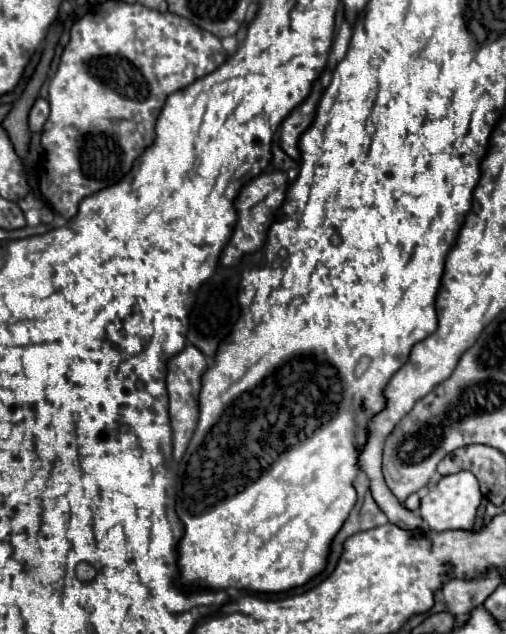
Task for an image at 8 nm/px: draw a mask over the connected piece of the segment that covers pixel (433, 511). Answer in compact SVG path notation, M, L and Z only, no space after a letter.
M456 472L450 476L442 476L438 482L434 482L428 488L428 494L420 500L420 516L424 524L436 532L456 530L456 528L470 530L474 526L480 500L482 500L482 494L480 494L476 476L472 472Z

